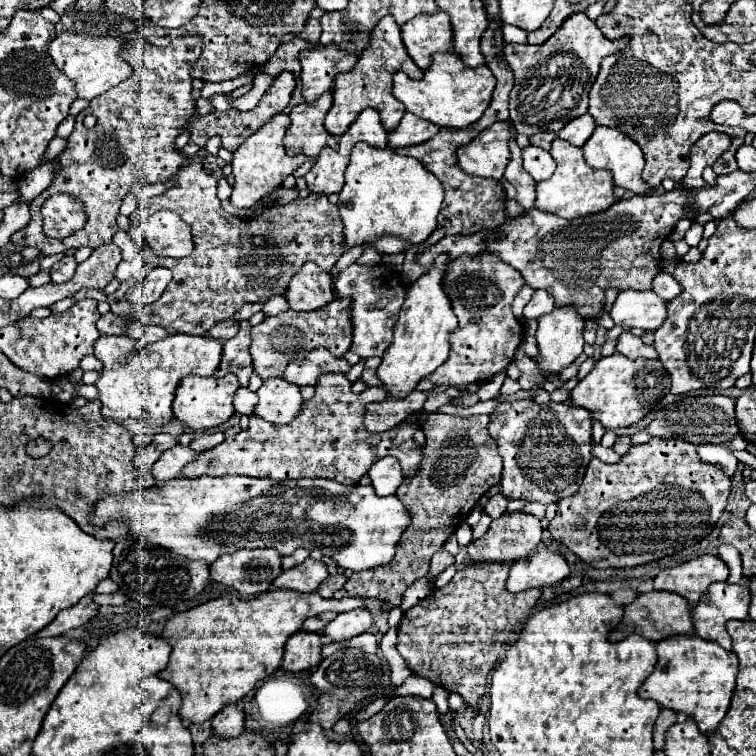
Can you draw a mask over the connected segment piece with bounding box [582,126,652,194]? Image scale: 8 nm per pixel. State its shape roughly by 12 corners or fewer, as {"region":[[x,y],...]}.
{"region":[[596,126],[582,146],[592,168],[612,182],[648,194],[640,146],[616,128]]}

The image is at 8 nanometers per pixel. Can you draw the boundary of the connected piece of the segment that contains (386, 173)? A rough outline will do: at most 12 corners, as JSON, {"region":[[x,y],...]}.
{"region":[[354,144],[346,246],[404,252],[436,228],[444,188],[390,146]]}

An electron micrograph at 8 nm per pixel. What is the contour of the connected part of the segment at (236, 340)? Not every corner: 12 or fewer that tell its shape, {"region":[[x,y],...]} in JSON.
{"region":[[250,324],[224,342],[222,360],[214,374],[234,372],[248,386],[252,374]]}

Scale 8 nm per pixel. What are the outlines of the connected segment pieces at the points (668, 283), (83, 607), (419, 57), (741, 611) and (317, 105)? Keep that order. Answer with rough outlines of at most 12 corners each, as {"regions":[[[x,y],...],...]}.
{"regions":[[[660,272],[652,280],[652,292],[672,300],[682,292],[672,274]],[[92,596],[62,610],[36,638],[60,636],[96,614]],[[446,12],[418,14],[400,30],[422,70],[432,54],[452,50]],[[714,582],[692,608],[704,640],[732,650],[726,622],[748,618],[750,590]],[[332,90],[290,110],[286,152],[316,158],[338,136],[324,128]]]}

